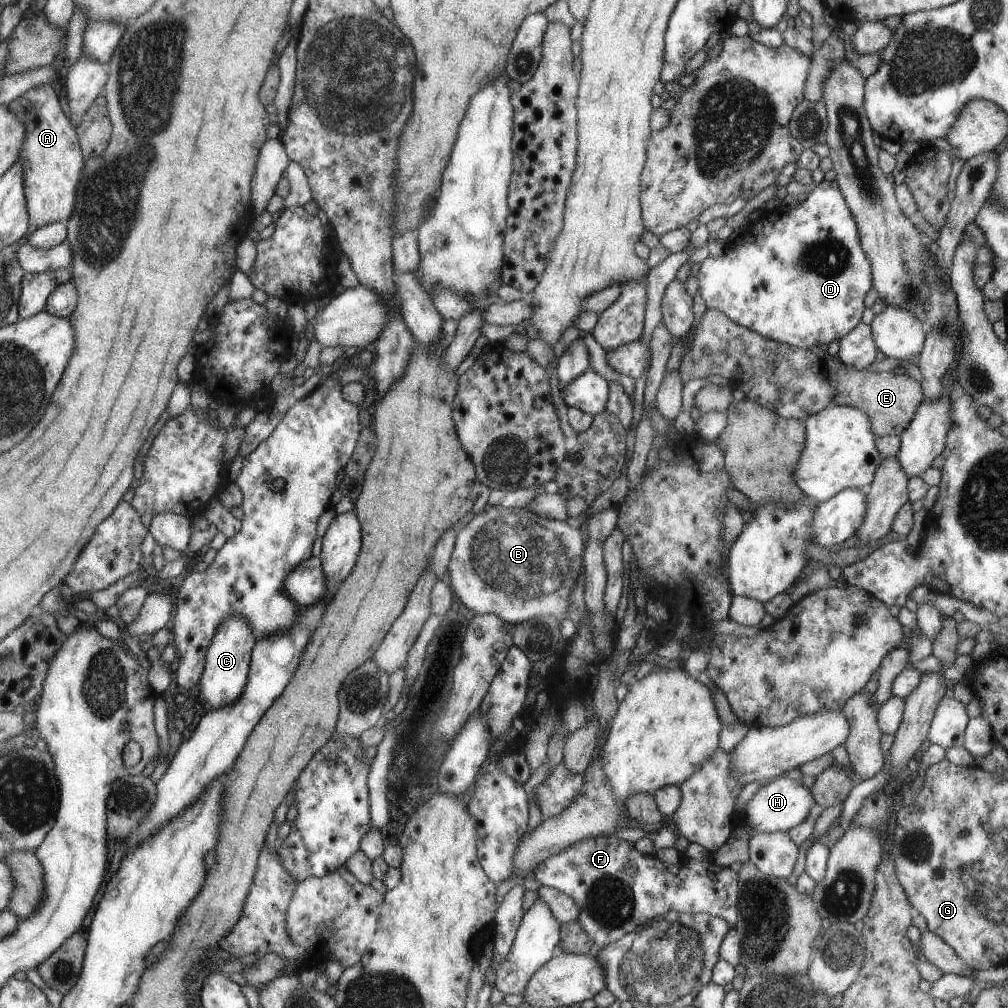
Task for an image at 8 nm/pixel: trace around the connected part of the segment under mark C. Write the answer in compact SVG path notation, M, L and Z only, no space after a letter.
M231 615L225 618L223 624L219 624L206 648L205 670L198 680L200 688L197 700L205 711L225 707L241 696L249 676L250 655L255 643L254 633L244 616Z

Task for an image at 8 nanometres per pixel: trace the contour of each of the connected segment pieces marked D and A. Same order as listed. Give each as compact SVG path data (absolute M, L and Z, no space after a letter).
M825 178L819 181L807 193L807 198L793 208L782 205L779 209L762 212L762 215L756 222L743 226L743 230L737 241L733 242L733 244L731 242L725 244L724 250L721 256L713 258L709 255L700 262L699 271L697 270L696 272L697 291L707 307L720 310L725 316L735 321L735 324L752 329L762 337L767 337L780 343L787 343L797 348L808 349L809 346L815 346L815 344L820 344L822 348L825 348L827 342L842 339L847 332L860 323L861 312L863 312L863 296L869 292L869 288L872 285L869 284L869 280L871 280L869 278L870 261L862 249L861 238L858 235L857 221L851 216L845 197L842 195L842 191L835 180Z
M39 85L25 91L19 98L12 100L7 105L26 125L26 139L24 140L19 161L22 161L25 171L25 192L28 200L31 232L47 226L55 221L69 222L78 199L78 186L82 180L82 172L86 167L82 143L77 128L73 127L67 118L61 100L51 85Z

